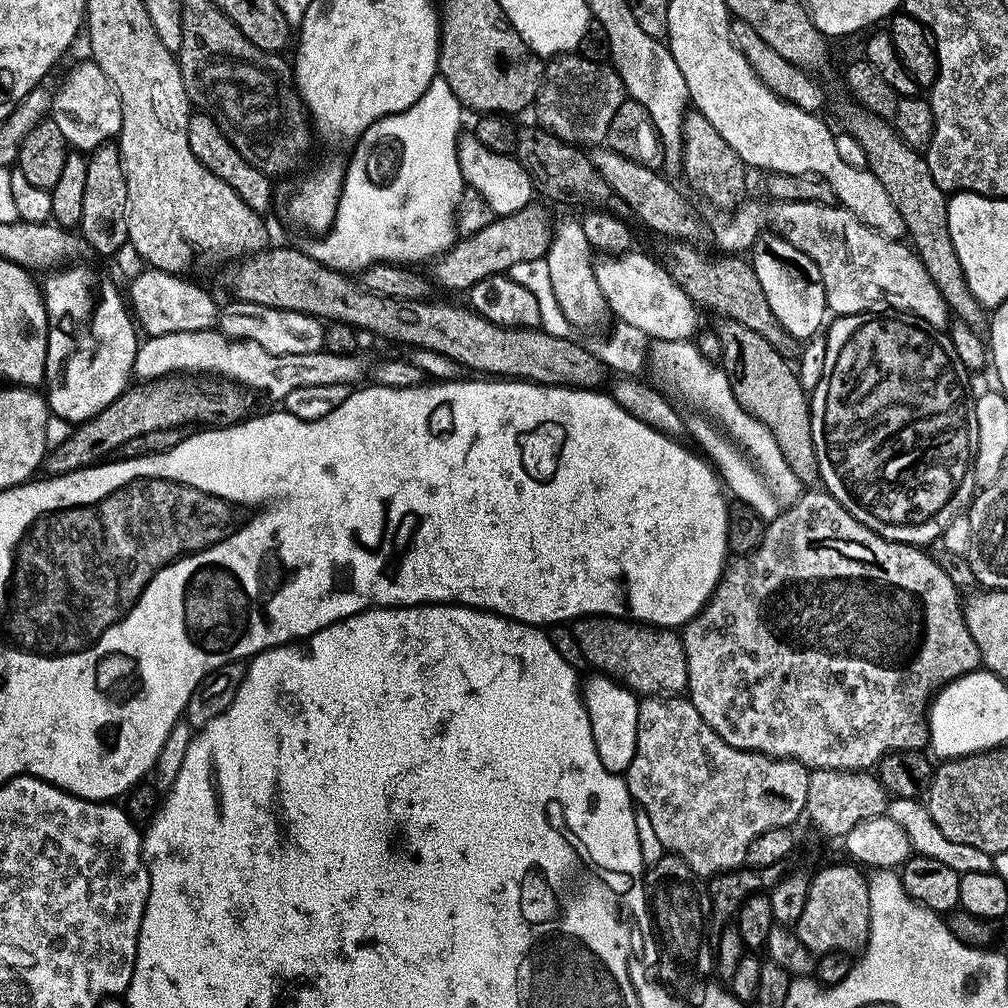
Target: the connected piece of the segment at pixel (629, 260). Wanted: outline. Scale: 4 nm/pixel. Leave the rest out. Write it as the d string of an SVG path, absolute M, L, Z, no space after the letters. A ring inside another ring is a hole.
M628 250L623 254L604 254L595 261L598 286L619 323L638 326L645 336L655 340L689 340L697 335L701 327L696 304L682 286L674 282L663 263L651 260L644 252Z

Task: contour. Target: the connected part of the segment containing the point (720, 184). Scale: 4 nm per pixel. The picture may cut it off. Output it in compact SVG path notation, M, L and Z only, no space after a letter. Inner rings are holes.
M685 111L684 114L684 151L682 153L683 171L696 176L700 192L713 204L716 210L735 210L745 203L748 192L748 165L734 154L734 149L726 143L726 138L710 126L710 122L701 112Z

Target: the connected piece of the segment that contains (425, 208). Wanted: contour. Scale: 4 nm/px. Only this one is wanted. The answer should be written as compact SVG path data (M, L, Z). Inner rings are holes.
M440 74L430 82L426 94L422 94L422 98L414 102L414 106L410 106L405 112L386 116L368 127L364 135L355 141L356 153L353 154L352 161L346 164L344 188L340 192L336 221L327 229L328 238L318 241L310 248L310 255L315 260L321 260L328 268L345 274L356 274L381 262L403 266L415 265L415 260L432 262L447 252L458 239L456 206L460 203L460 195L466 187L457 152L458 137L462 132L460 112L462 113L460 99L454 94L454 90L450 90L450 82L446 82L446 78ZM380 139L392 139L400 143L400 169L385 188L379 188L368 177L368 159Z

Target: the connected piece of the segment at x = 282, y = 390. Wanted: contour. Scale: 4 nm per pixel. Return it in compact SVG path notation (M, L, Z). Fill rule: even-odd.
M207 328L206 330L190 330L189 332L175 332L174 334L162 334L161 336L148 336L147 339L137 347L136 357L134 358L134 366L132 367L133 373L141 381L153 382L161 378L171 377L173 374L184 374L180 372L213 372L214 375L220 376L216 378L223 378L225 381L231 382L233 384L238 384L243 386L245 389L253 390L252 388L257 388L260 392L265 392L268 396L273 396L276 402L283 402L286 398L286 394L292 393L293 390L299 390L301 386L334 386L335 384L347 384L349 386L355 385L357 382L355 380L360 380L363 376L366 376L366 368L364 372L364 364L356 356L343 356L340 352L329 352L329 350L323 350L321 352L310 353L310 354L270 354L269 350L264 350L262 346L258 345L256 342L248 340L233 340L229 339L223 335L219 330L213 330Z

